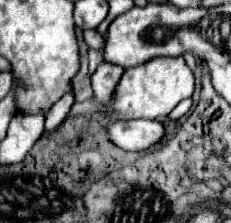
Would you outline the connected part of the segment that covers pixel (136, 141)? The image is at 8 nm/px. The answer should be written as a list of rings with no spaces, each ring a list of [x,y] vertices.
[[[119,120],[109,124],[109,140],[123,150],[147,150],[163,138],[159,120]]]

